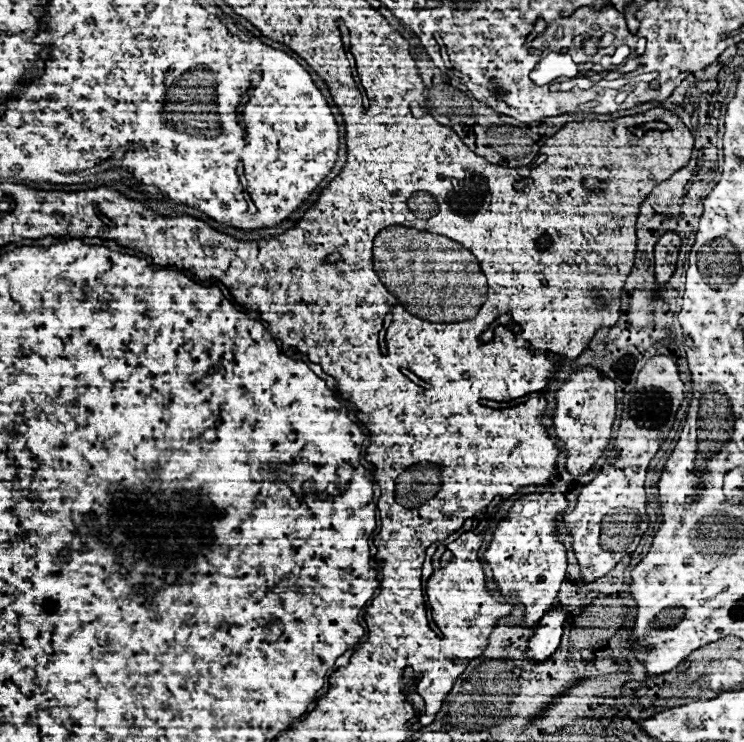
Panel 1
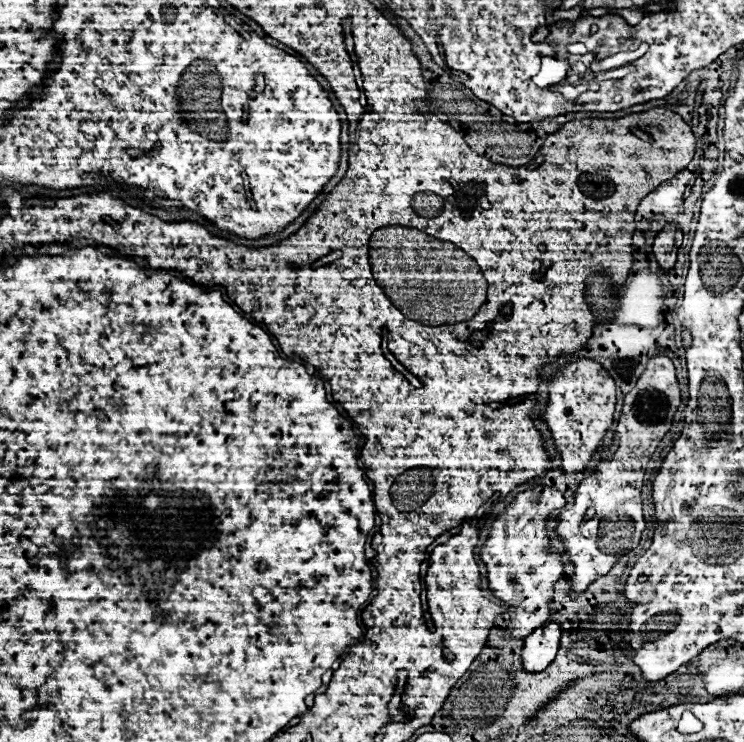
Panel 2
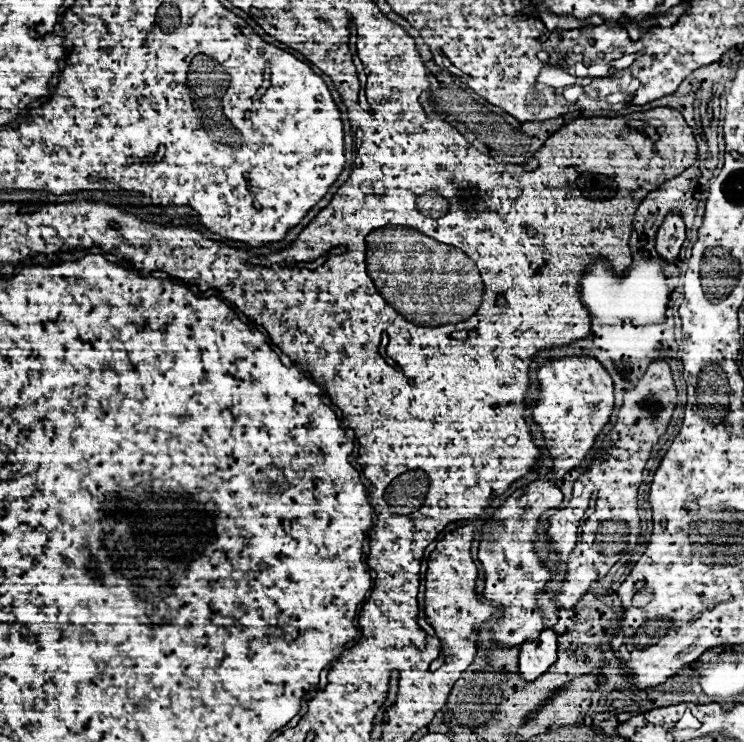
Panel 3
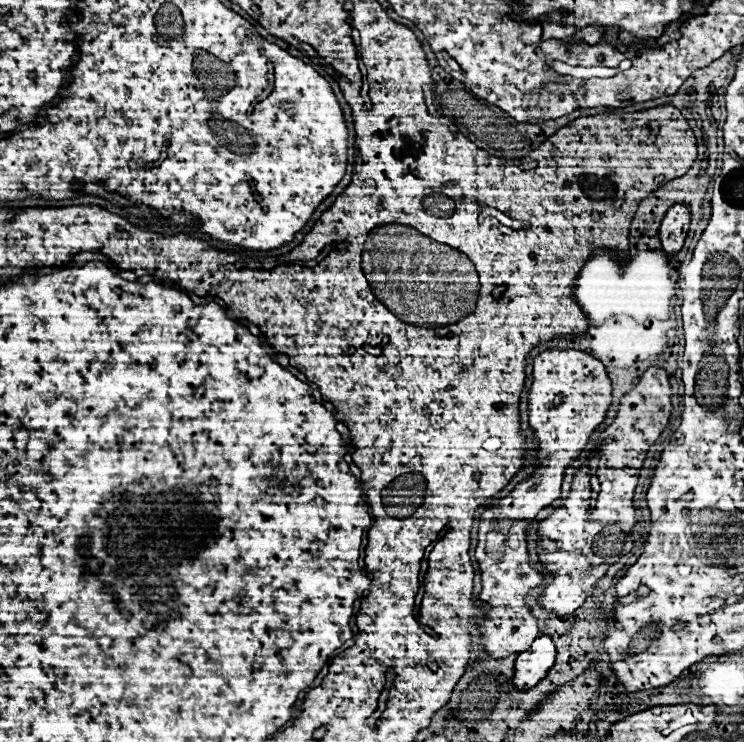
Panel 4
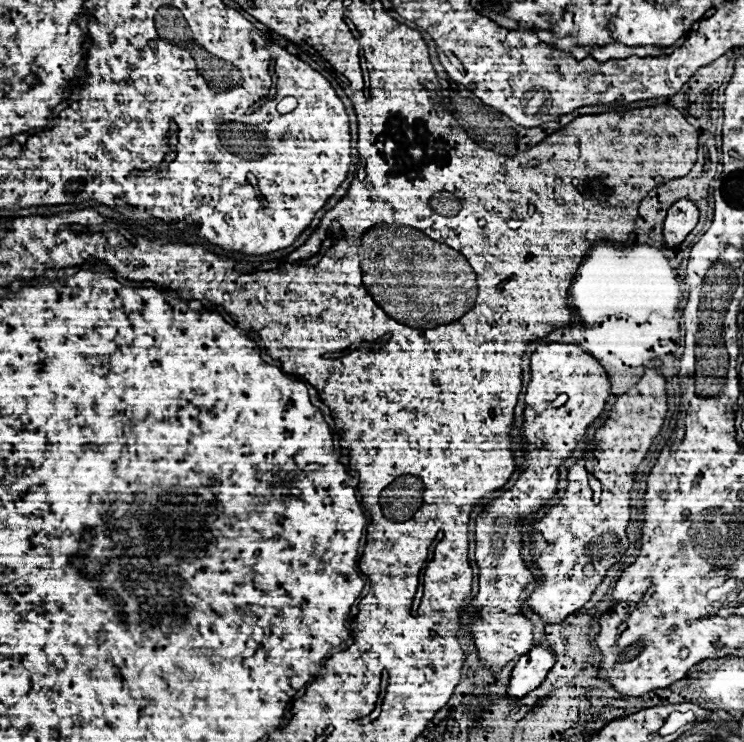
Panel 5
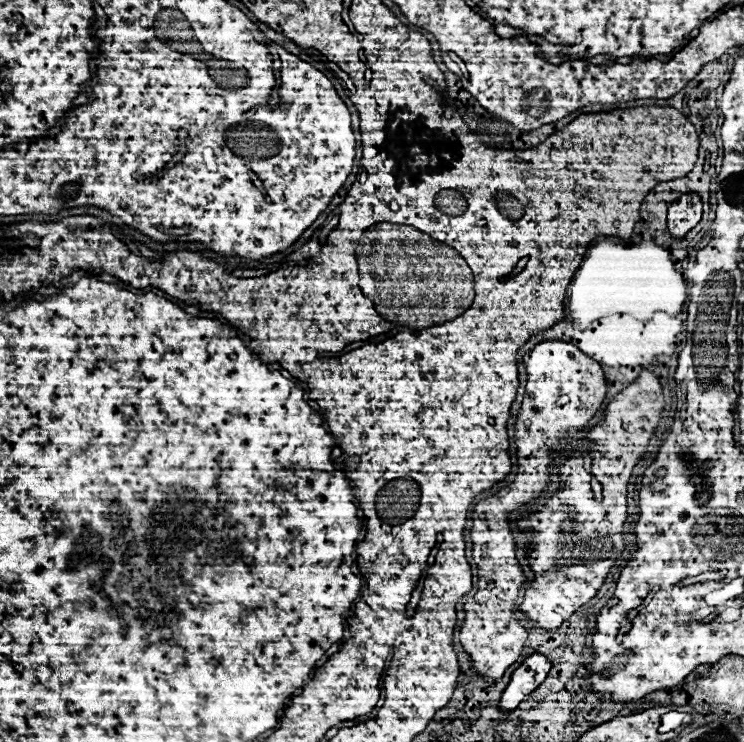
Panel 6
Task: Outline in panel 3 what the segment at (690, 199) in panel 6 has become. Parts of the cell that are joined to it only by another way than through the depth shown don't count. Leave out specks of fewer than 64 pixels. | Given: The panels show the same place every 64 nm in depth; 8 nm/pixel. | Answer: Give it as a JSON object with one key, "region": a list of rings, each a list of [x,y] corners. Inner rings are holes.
{"region":[[[670,214],[656,234],[656,252],[658,256],[672,264],[678,258],[682,242],[686,238],[686,226],[678,214]]]}

